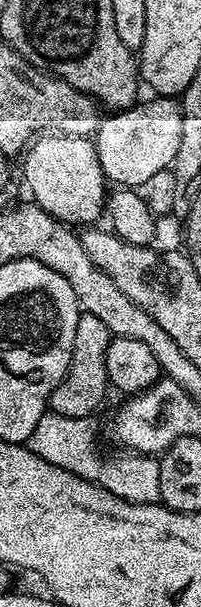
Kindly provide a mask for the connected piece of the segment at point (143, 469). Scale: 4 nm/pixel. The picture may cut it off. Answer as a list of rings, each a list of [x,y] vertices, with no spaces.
[[[53,412],[40,416],[36,428],[32,428],[32,436],[25,446],[40,460],[48,460],[48,464],[56,464],[56,468],[64,468],[84,480],[94,482],[100,488],[112,492],[126,502],[136,504],[157,503],[160,499],[160,468],[158,458],[154,456],[128,456],[132,458],[114,458],[105,462],[94,451],[94,426],[90,418],[69,418]]]

